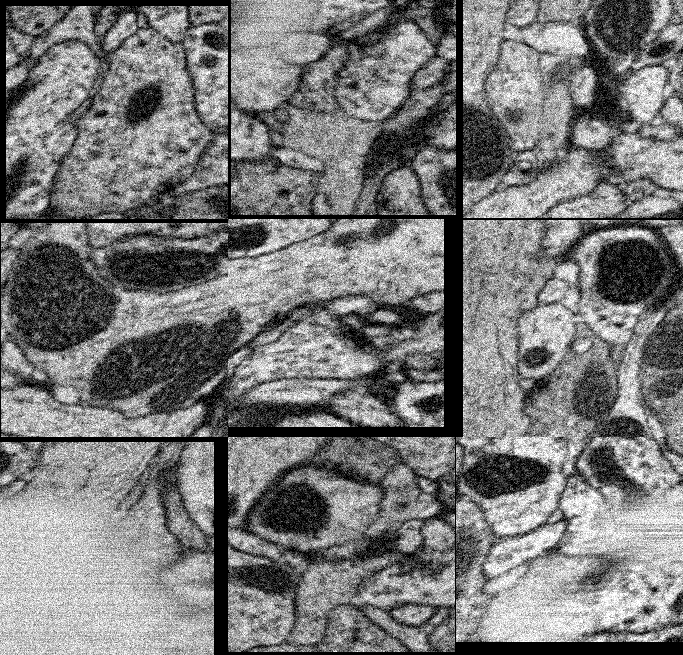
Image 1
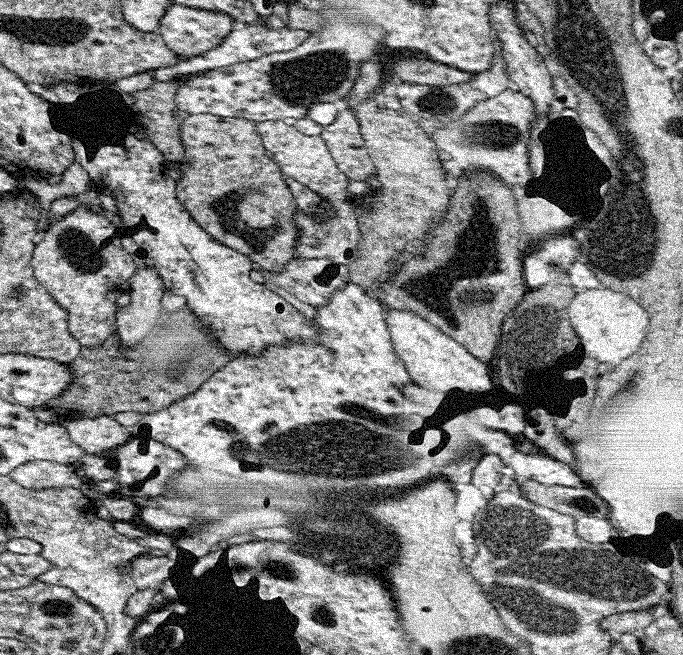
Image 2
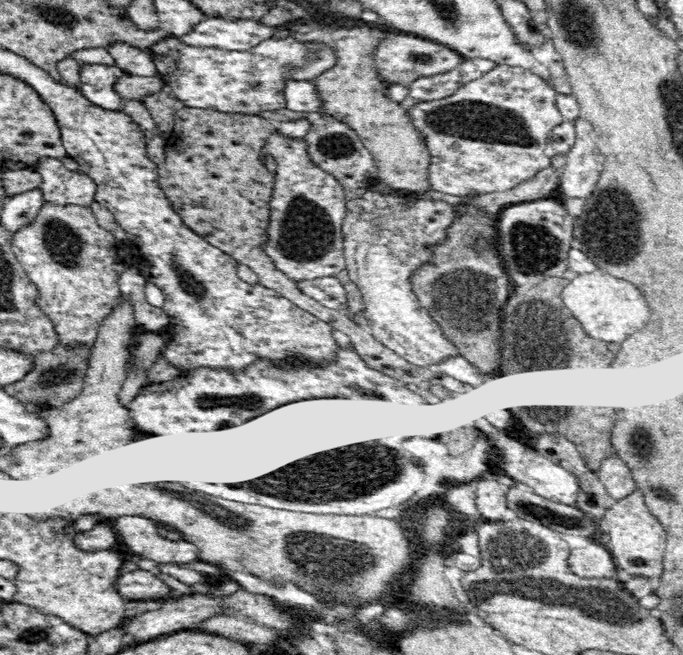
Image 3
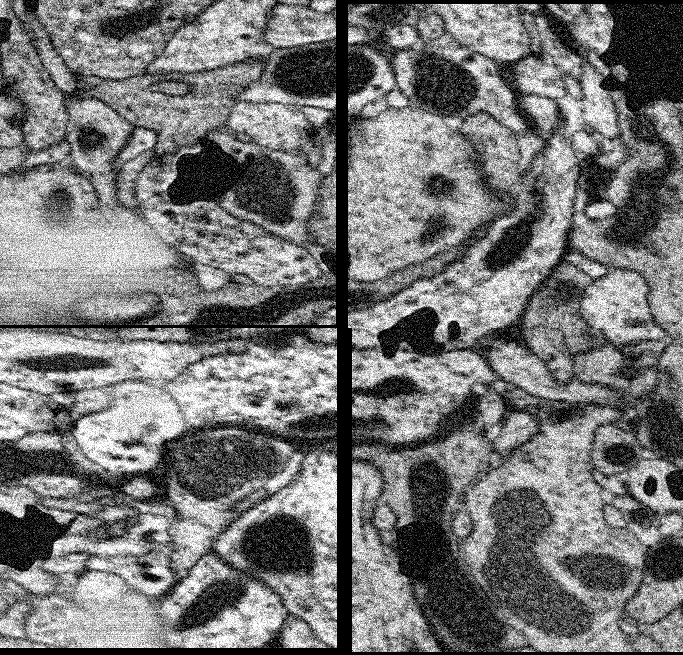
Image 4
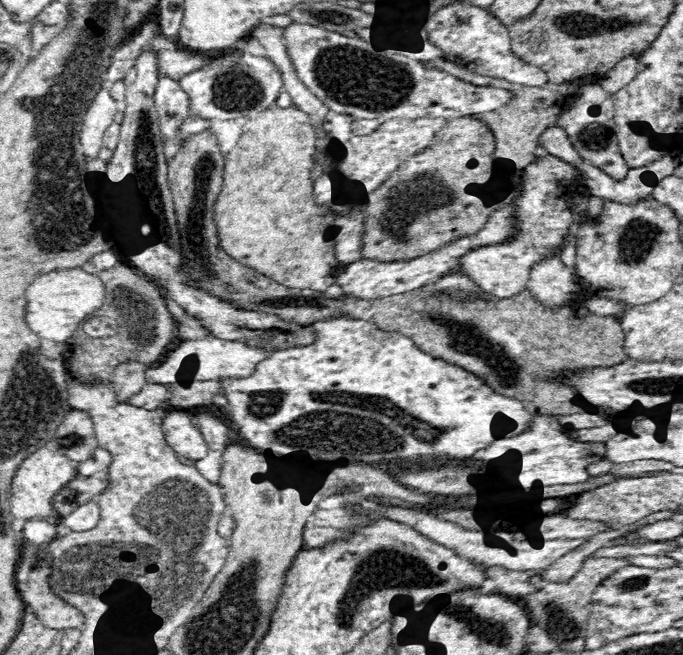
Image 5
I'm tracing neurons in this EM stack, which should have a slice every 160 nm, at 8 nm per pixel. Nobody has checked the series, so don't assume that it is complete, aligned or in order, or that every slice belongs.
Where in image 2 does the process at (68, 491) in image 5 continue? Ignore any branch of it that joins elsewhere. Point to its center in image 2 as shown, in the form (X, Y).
(582, 502)

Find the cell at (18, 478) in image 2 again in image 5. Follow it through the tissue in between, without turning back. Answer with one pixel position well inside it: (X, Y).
(638, 469)

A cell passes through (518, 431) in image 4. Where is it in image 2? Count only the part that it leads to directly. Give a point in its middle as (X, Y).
(486, 474)

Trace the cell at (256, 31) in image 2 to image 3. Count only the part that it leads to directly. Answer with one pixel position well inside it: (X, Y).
(240, 35)

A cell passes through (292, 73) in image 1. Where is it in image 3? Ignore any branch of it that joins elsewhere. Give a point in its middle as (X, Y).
(252, 82)

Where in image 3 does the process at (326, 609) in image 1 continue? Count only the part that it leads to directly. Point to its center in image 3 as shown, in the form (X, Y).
(348, 92)

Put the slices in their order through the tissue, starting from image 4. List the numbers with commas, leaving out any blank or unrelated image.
4, 5, 2, 3, 1

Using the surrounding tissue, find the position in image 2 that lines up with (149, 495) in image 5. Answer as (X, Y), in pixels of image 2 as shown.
(533, 509)

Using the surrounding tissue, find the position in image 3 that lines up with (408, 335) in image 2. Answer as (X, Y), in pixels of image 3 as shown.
(402, 318)

